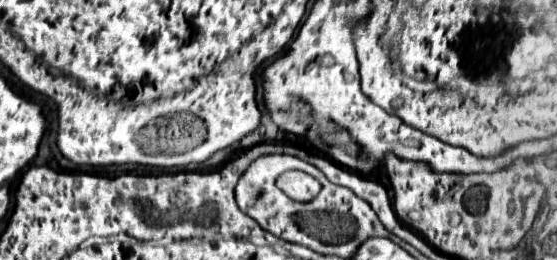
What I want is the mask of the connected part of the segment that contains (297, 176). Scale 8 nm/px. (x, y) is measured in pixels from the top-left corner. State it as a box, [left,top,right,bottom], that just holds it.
[277,171,317,201]

